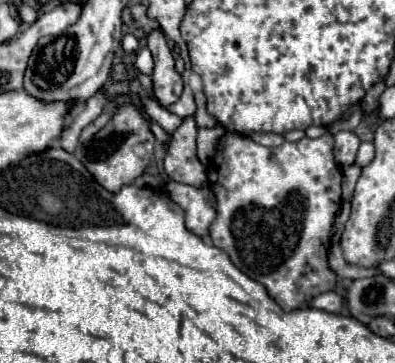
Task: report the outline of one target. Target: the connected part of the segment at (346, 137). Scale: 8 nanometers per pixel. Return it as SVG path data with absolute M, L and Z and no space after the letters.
M339 131L335 135L335 161L341 169L347 169L355 163L359 143L361 141L353 131Z

